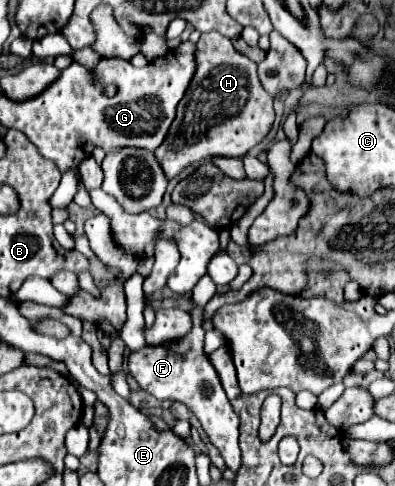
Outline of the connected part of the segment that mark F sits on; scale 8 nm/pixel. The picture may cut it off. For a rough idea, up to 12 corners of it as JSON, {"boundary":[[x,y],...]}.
{"boundary":[[202,308],[170,346],[128,366],[142,390],[188,406],[230,470],[238,416],[204,352]]}

